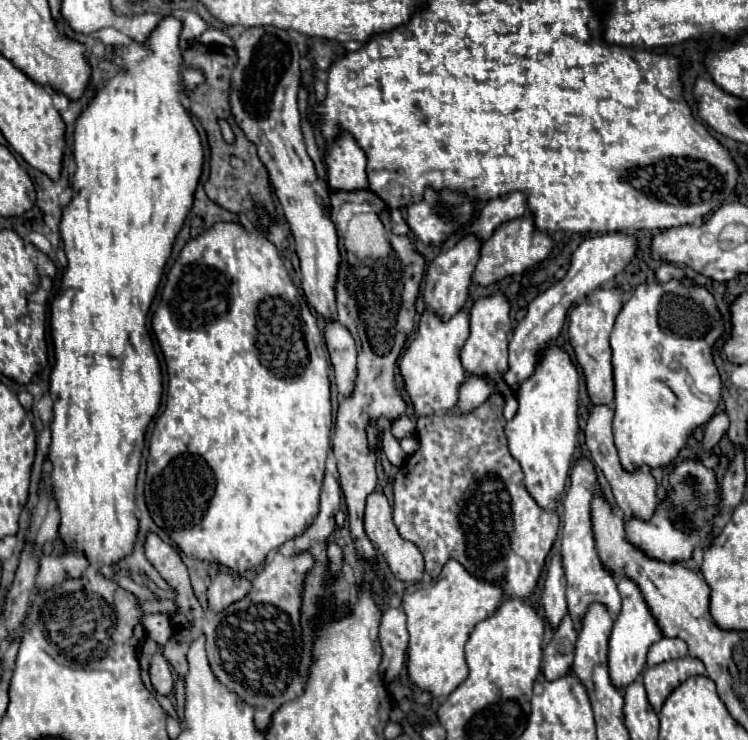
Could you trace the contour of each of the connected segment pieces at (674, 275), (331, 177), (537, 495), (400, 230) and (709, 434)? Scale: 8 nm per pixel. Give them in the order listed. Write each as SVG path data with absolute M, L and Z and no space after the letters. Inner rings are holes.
M662 263L656 271L654 271L654 275L656 275L656 279L658 281L670 281L670 279L682 279L684 277L684 273L678 269L678 267L674 267L674 265L670 265L670 263Z
M342 133L326 147L326 165L328 183L334 191L356 191L368 187L366 155L348 133Z
M548 345L542 351L534 377L526 379L518 389L518 405L518 413L506 423L510 453L522 465L528 493L542 509L546 509L564 493L580 429L576 415L578 371L560 347Z
M390 211L390 221L392 221L392 233L396 233L396 235L406 235L409 233L410 228L406 225L406 221L402 219L402 215L400 215L400 211Z
M718 413L714 415L708 425L706 425L706 433L704 433L704 439L702 439L702 447L706 453L710 453L722 439L722 435L726 433L728 429L728 417L726 413Z

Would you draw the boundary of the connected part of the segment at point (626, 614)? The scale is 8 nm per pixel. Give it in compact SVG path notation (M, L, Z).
M626 577L620 579L618 583L618 591L620 591L620 597L622 597L622 611L616 619L616 625L612 629L612 635L610 635L610 679L612 679L612 685L616 689L626 689L630 683L634 683L640 673L644 671L646 667L646 655L648 655L648 649L662 639L662 631L656 623L656 619L652 617L648 605L644 603L642 595L640 595L640 589Z

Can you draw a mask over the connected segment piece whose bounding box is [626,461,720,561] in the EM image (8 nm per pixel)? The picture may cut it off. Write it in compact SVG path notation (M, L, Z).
M682 461L670 475L672 491L676 495L676 515L654 515L650 521L630 519L626 523L626 539L646 551L654 559L662 561L686 561L692 551L702 545L710 545L710 523L720 507L718 485L714 471L700 461Z

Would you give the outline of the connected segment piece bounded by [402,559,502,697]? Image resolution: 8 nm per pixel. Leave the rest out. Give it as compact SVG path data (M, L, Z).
M450 559L438 579L426 579L406 587L402 595L402 609L410 633L408 645L408 679L420 691L434 697L450 695L466 677L468 667L464 659L464 643L474 625L490 617L502 603L502 583L490 585L470 577L466 569Z

